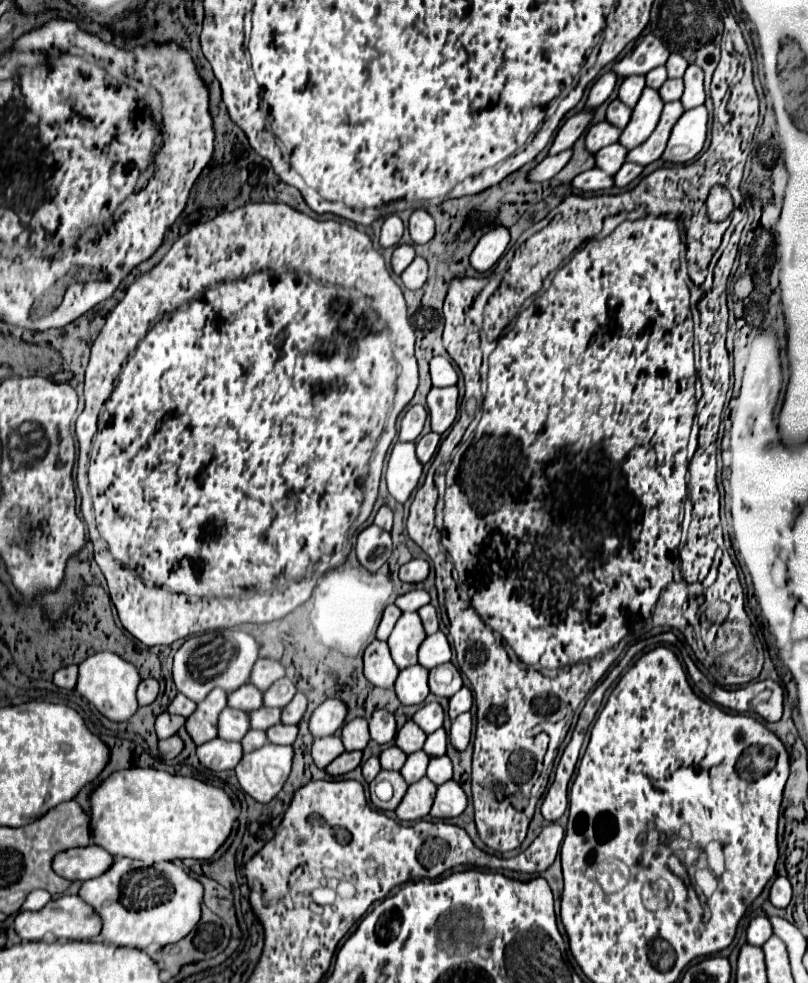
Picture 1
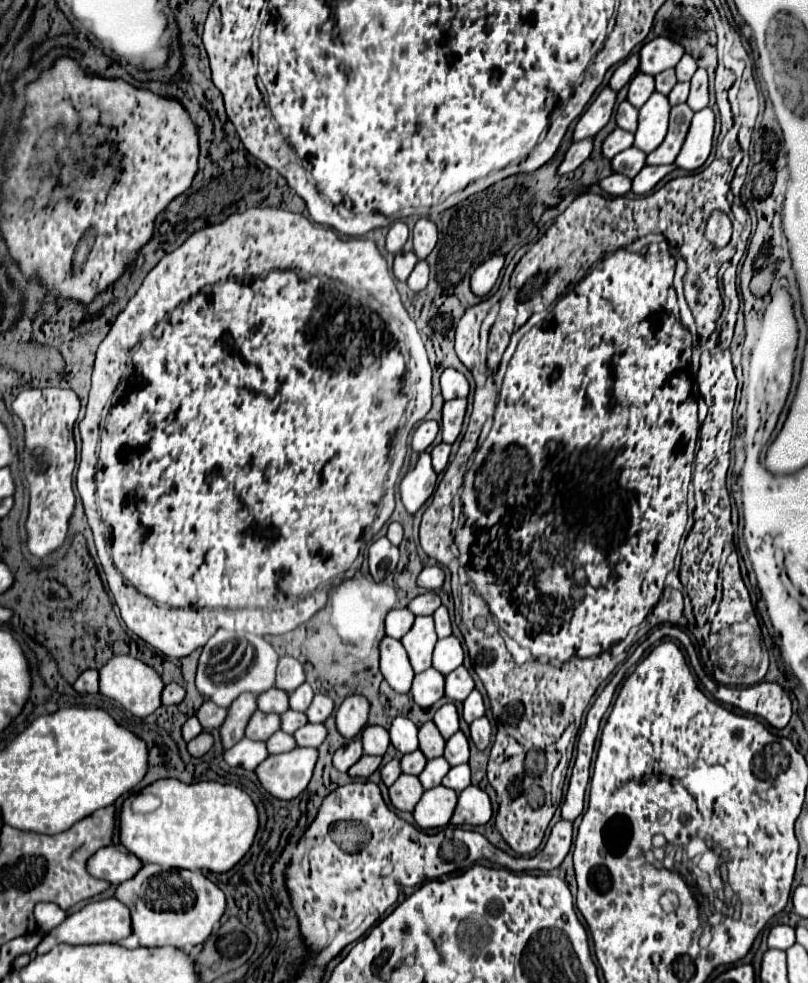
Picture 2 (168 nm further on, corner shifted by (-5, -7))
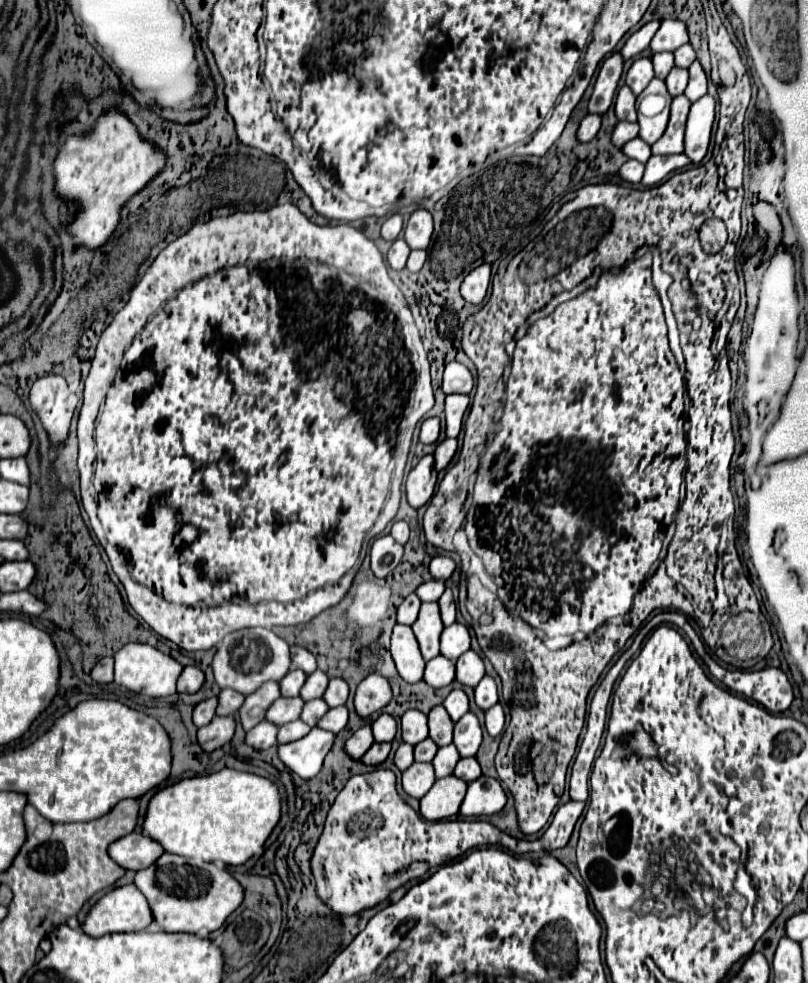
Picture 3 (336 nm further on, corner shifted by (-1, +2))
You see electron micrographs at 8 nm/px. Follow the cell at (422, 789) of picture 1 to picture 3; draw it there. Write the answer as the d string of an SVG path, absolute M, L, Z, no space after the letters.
M455 776L439 778L421 798L421 816L427 820L445 820L459 812L467 794L467 782Z

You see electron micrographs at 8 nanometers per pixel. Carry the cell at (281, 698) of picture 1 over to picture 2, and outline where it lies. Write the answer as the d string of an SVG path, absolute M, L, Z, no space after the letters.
M303 683L293 693L289 693L289 709L305 711L305 707L309 707L311 699L313 699L313 691L307 683Z

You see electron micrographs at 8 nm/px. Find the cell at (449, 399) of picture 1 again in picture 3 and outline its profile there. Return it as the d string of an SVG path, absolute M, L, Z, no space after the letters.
M465 394L447 396L447 400L445 400L445 422L447 422L445 432L449 438L459 436L467 408L469 408L469 396L465 396Z

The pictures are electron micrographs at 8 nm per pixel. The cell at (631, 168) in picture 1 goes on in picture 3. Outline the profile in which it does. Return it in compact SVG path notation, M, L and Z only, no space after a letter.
M673 154L673 156L651 156L645 164L645 178L641 180L643 186L655 186L663 182L671 172L689 166L691 160L685 154Z

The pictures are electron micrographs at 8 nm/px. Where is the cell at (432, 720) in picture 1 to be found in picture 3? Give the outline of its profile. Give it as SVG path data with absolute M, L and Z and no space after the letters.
M453 690L453 692L445 698L443 706L447 708L447 712L449 712L449 716L453 718L453 722L457 722L465 712L469 712L469 696L467 696L463 690Z

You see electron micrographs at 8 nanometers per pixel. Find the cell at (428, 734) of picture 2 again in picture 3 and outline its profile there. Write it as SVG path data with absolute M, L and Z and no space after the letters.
M435 706L429 712L429 736L439 746L447 746L453 742L453 726L455 724L443 706Z

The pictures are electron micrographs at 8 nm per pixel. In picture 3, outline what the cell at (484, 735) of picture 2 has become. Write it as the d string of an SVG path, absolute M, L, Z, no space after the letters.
M497 704L497 706L493 706L485 712L485 728L491 736L499 736L503 732L503 728L505 728L505 710L503 710L501 704Z

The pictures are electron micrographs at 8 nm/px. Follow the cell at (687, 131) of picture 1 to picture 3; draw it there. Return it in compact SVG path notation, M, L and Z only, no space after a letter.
M705 94L703 98L691 104L685 130L685 154L695 164L699 164L707 154L713 120L715 120L715 98Z

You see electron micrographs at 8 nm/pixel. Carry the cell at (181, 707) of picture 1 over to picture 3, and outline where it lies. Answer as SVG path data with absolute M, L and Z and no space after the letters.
M231 688L221 690L217 714L221 714L221 716L231 716L231 714L235 714L235 712L241 708L243 700L245 700L245 696L243 696L241 692L237 692L237 690L231 690Z

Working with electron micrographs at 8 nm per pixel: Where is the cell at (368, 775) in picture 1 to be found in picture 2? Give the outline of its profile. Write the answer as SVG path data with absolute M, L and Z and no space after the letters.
M393 759L393 761L389 761L387 765L383 765L381 769L379 769L379 773L381 773L381 781L389 787L389 785L393 785L395 783L395 779L401 775L401 769L399 769L399 759Z

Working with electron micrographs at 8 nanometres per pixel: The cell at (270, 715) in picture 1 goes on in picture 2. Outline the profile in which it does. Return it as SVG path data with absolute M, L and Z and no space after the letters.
M285 711L285 713L281 715L281 731L285 731L285 733L293 733L295 729L303 727L305 723L307 723L307 719L305 719L303 713Z

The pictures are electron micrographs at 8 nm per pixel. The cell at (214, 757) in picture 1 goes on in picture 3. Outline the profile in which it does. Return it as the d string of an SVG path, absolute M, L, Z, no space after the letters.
M263 720L261 724L257 724L253 730L247 732L247 744L257 748L257 750L267 750L271 746L277 744L277 730L279 726L269 722L269 720Z

